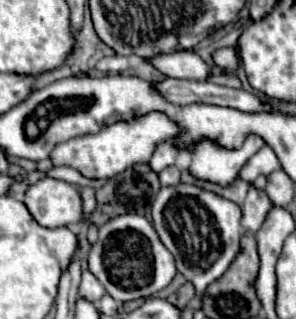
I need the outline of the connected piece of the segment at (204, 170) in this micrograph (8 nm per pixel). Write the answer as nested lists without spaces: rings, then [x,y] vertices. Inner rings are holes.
[[[249,134],[241,148],[235,150],[219,146],[215,140],[199,138],[199,142],[193,142],[187,148],[191,154],[191,166],[187,170],[197,180],[231,186],[237,180],[241,166],[263,146],[265,142],[257,134]]]

